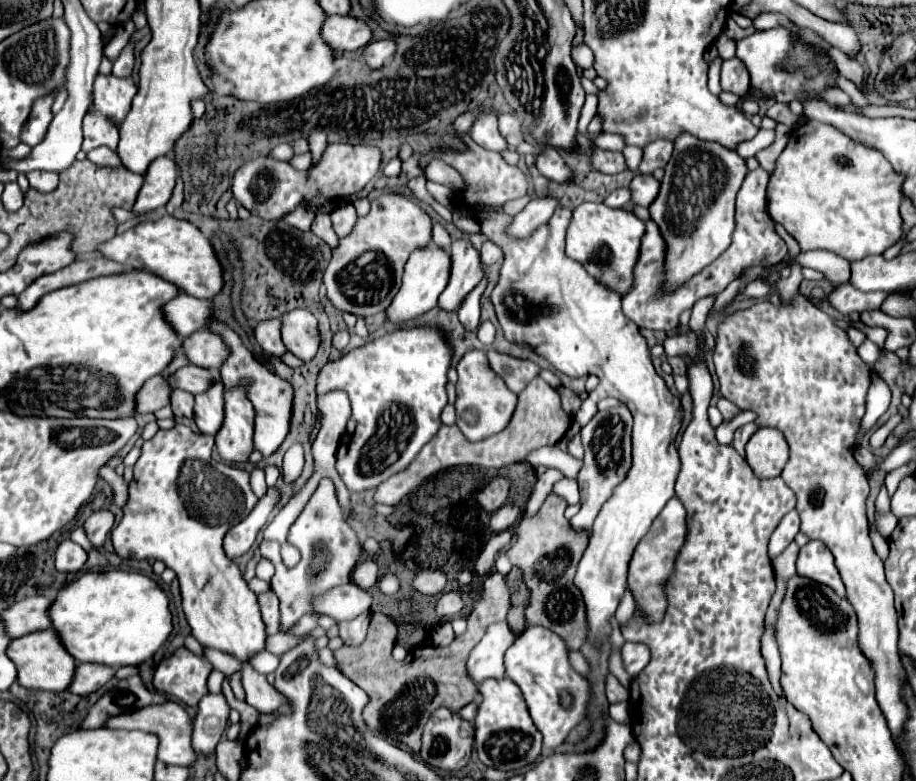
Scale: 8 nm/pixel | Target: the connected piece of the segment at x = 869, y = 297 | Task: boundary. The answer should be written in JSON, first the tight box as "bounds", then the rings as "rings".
{"bounds":[829,283,889,315],"rings":[[[845,283],[845,285],[837,287],[837,289],[831,293],[829,301],[831,301],[831,305],[833,305],[839,313],[849,315],[849,313],[853,313],[853,311],[859,311],[859,313],[861,313],[861,311],[867,311],[867,309],[879,309],[887,295],[889,295],[889,293],[881,293],[881,291],[861,293],[861,291],[857,291],[857,289],[853,289],[851,283]]]}

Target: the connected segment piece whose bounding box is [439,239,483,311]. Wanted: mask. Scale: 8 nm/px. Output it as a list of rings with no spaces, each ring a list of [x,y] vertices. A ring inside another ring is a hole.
[[[453,239],[451,243],[451,279],[445,291],[439,295],[439,307],[453,311],[459,307],[463,295],[483,279],[483,269],[479,261],[479,251],[473,247],[473,243],[465,239]]]

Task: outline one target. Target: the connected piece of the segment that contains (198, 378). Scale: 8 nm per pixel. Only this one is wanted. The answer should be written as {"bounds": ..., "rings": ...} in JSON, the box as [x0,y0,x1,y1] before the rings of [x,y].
{"bounds":[167,365,213,395],"rings":[[[185,365],[185,367],[177,369],[175,373],[167,375],[167,383],[171,387],[189,391],[193,395],[203,393],[207,389],[207,383],[211,383],[211,379],[213,379],[211,371],[203,371],[201,367],[191,367],[191,365]]]}

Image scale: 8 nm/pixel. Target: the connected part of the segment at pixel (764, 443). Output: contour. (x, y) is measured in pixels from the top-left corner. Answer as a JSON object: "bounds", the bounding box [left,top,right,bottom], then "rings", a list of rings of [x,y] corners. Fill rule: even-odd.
{"bounds":[747,429,789,479],"rings":[[[757,429],[747,443],[747,463],[757,477],[769,479],[781,475],[787,463],[789,447],[781,431]]]}

